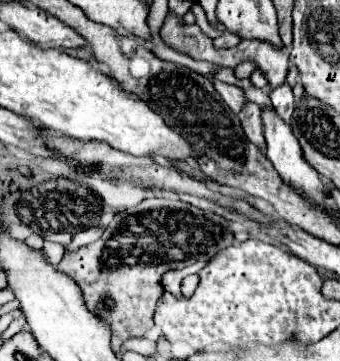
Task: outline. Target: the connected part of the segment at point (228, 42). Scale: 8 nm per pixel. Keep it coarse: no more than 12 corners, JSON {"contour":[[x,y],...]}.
{"contour":[[225,30],[219,38],[215,38],[217,48],[237,46],[241,36]]}

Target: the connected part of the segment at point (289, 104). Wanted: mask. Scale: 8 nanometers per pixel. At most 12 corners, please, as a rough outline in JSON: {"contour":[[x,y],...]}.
{"contour":[[289,84],[271,88],[269,98],[277,114],[289,124],[293,92]]}

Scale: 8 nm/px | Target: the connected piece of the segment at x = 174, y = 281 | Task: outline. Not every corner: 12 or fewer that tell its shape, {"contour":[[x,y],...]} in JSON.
{"contour":[[197,261],[181,270],[170,270],[162,276],[164,290],[181,297],[183,278],[199,274],[208,261]]}

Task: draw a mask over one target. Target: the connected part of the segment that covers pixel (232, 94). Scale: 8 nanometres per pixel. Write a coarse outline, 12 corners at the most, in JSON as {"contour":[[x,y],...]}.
{"contour":[[213,80],[215,90],[237,114],[245,104],[245,94],[235,86]]}

